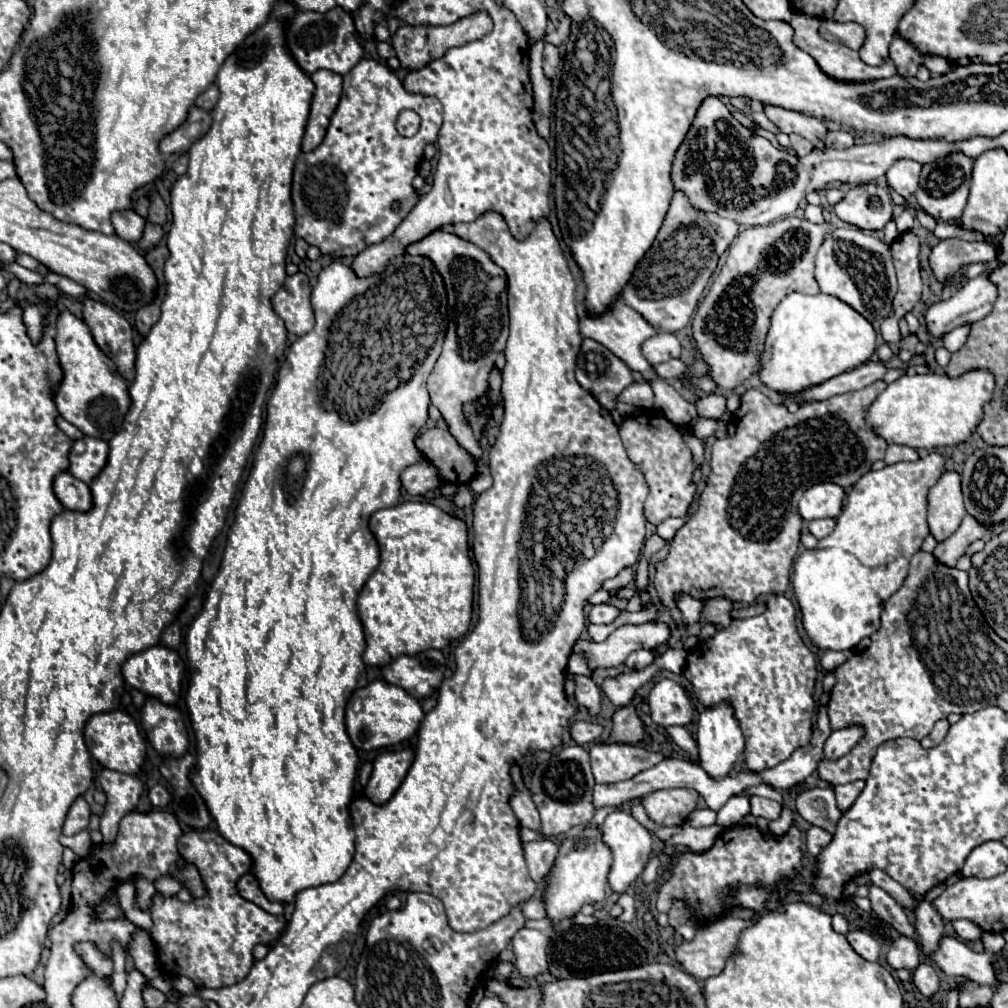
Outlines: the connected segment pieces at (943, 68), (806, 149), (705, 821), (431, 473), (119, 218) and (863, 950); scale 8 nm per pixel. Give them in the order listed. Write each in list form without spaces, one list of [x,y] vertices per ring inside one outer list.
[[[927,56],[925,58],[925,66],[931,70],[931,74],[935,74],[935,76],[941,76],[941,74],[945,74],[945,72],[949,72],[949,70],[955,70],[955,66],[951,64],[951,62],[947,62],[945,58],[939,58],[939,56]]]
[[[792,133],[790,135],[790,138],[791,138],[791,142],[792,142],[791,143],[792,149],[794,151],[796,151],[796,153],[799,156],[807,155],[814,148],[813,145],[808,140],[802,138],[799,135]]]
[[[703,808],[703,810],[691,812],[689,818],[687,818],[687,822],[691,826],[697,826],[699,828],[699,826],[711,826],[711,824],[715,824],[715,818],[717,818],[717,814],[711,808]]]
[[[421,460],[419,464],[413,464],[403,472],[401,482],[403,482],[403,488],[411,496],[423,496],[423,494],[439,488],[441,478],[439,478],[439,472],[435,470],[435,466],[431,466],[431,462]]]
[[[125,210],[125,212],[115,212],[111,216],[111,222],[113,222],[119,238],[123,238],[127,242],[139,242],[139,238],[143,236],[143,226],[147,220],[133,210],[129,210],[129,212]]]
[[[863,930],[847,932],[847,940],[849,940],[849,944],[853,946],[853,950],[855,950],[861,958],[865,958],[865,960],[869,960],[869,962],[877,962],[877,958],[879,958],[879,944],[877,944],[877,940],[871,938],[867,932],[863,932]]]

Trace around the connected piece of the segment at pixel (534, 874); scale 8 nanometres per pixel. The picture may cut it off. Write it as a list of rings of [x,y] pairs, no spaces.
[[[537,838],[533,842],[525,842],[523,850],[525,850],[525,862],[527,862],[531,878],[537,884],[541,884],[543,878],[547,876],[547,872],[555,864],[557,844],[553,840],[549,840],[549,838]]]

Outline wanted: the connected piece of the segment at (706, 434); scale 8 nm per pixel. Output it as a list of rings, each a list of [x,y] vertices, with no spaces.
[[[701,418],[701,420],[695,424],[693,432],[695,432],[695,436],[697,436],[697,438],[705,440],[705,438],[711,438],[711,436],[713,436],[715,428],[717,428],[717,422],[715,422],[715,420],[709,420],[709,418]]]

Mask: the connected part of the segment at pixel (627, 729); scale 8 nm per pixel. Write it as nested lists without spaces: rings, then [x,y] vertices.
[[[635,696],[631,706],[619,708],[613,714],[613,730],[611,736],[605,742],[623,742],[623,744],[639,744],[641,740],[649,740],[643,722],[637,716],[637,704],[641,702],[641,696]]]

